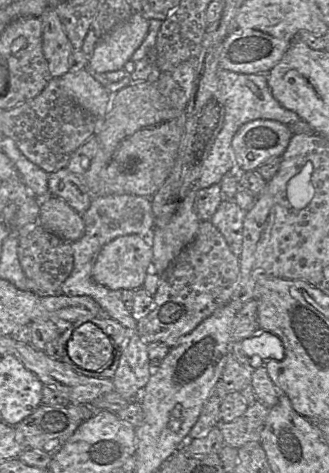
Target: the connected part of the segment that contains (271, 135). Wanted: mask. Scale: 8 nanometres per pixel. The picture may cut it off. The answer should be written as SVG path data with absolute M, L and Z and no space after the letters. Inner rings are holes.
M254 120L242 125L232 139L236 164L243 172L256 171L273 157L282 156L292 137L287 125Z

